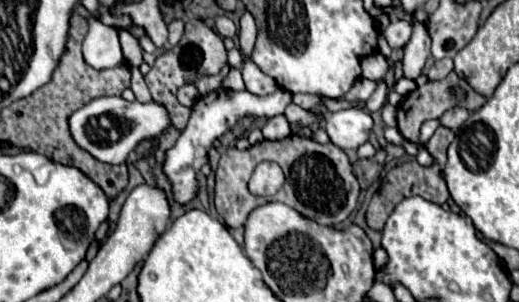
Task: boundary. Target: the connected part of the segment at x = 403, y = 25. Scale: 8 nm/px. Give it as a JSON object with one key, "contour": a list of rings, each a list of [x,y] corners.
{"contour":[[[407,20],[391,21],[389,27],[383,31],[383,35],[393,49],[399,49],[409,41],[409,27],[411,27],[411,23]]]}

